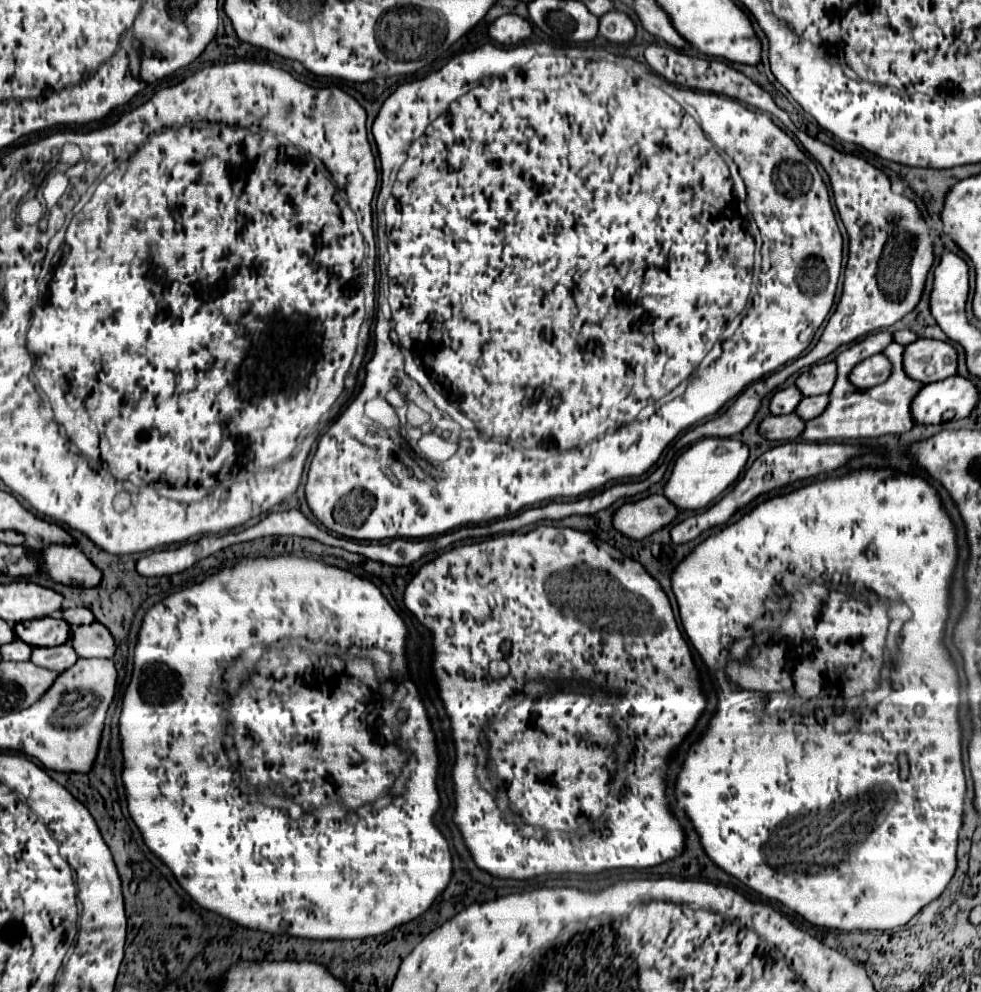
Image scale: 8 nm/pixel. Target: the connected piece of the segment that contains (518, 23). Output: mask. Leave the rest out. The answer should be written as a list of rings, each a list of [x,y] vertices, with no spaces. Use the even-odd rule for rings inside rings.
[[[503,15],[489,25],[489,37],[501,45],[515,45],[531,35],[531,25],[519,15]]]

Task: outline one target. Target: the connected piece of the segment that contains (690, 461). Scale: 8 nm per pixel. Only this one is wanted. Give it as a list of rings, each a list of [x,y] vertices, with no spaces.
[[[707,437],[697,443],[693,443],[675,463],[669,481],[663,487],[663,495],[675,503],[677,509],[683,511],[697,511],[707,507],[713,499],[717,499],[731,483],[737,481],[739,473],[743,471],[749,457],[749,449],[739,439],[719,439],[719,437]]]

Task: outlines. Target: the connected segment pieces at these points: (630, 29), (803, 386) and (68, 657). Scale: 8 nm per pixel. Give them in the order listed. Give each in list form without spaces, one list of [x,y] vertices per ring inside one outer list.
[[[609,11],[599,17],[599,35],[613,43],[625,43],[635,37],[635,25],[625,13]]]
[[[823,361],[823,363],[817,363],[811,369],[803,371],[795,379],[795,387],[799,387],[799,391],[803,391],[803,395],[823,395],[823,393],[831,391],[831,387],[835,383],[835,375],[837,375],[835,363]]]
[[[63,643],[57,647],[33,647],[31,663],[37,667],[47,667],[49,671],[65,671],[77,661],[77,655],[71,643]]]

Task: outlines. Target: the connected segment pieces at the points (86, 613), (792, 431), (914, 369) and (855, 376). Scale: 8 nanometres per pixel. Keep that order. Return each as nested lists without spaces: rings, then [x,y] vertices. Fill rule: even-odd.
[[[75,607],[75,609],[63,609],[63,619],[69,623],[69,627],[77,627],[83,623],[93,623],[95,617],[89,609],[85,607]]]
[[[795,413],[779,417],[769,415],[759,423],[759,435],[763,435],[769,441],[795,441],[803,427],[805,421],[799,419]]]
[[[917,339],[905,345],[903,371],[919,383],[933,383],[957,373],[957,351],[937,339]]]
[[[871,355],[863,363],[857,363],[851,369],[849,379],[855,387],[867,389],[867,387],[875,387],[875,385],[883,383],[883,379],[887,379],[889,373],[891,373],[891,365],[889,365],[887,357]]]

